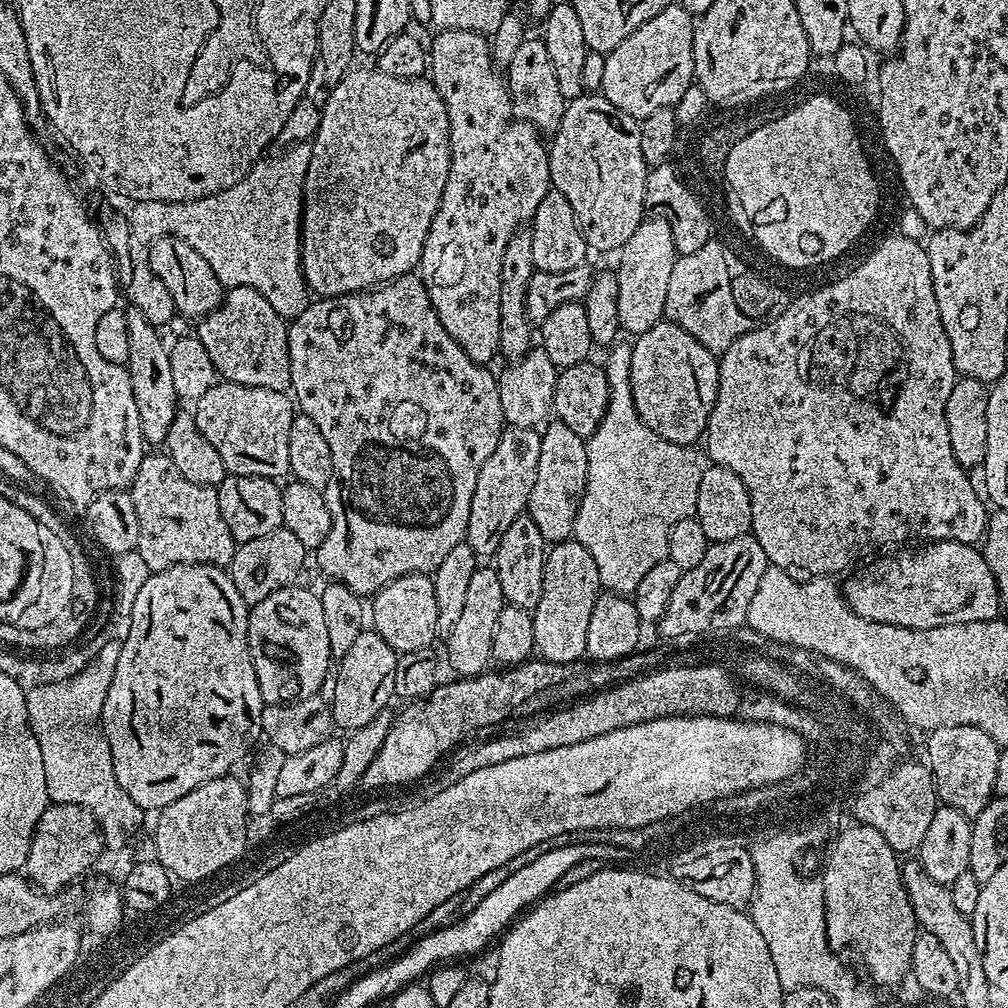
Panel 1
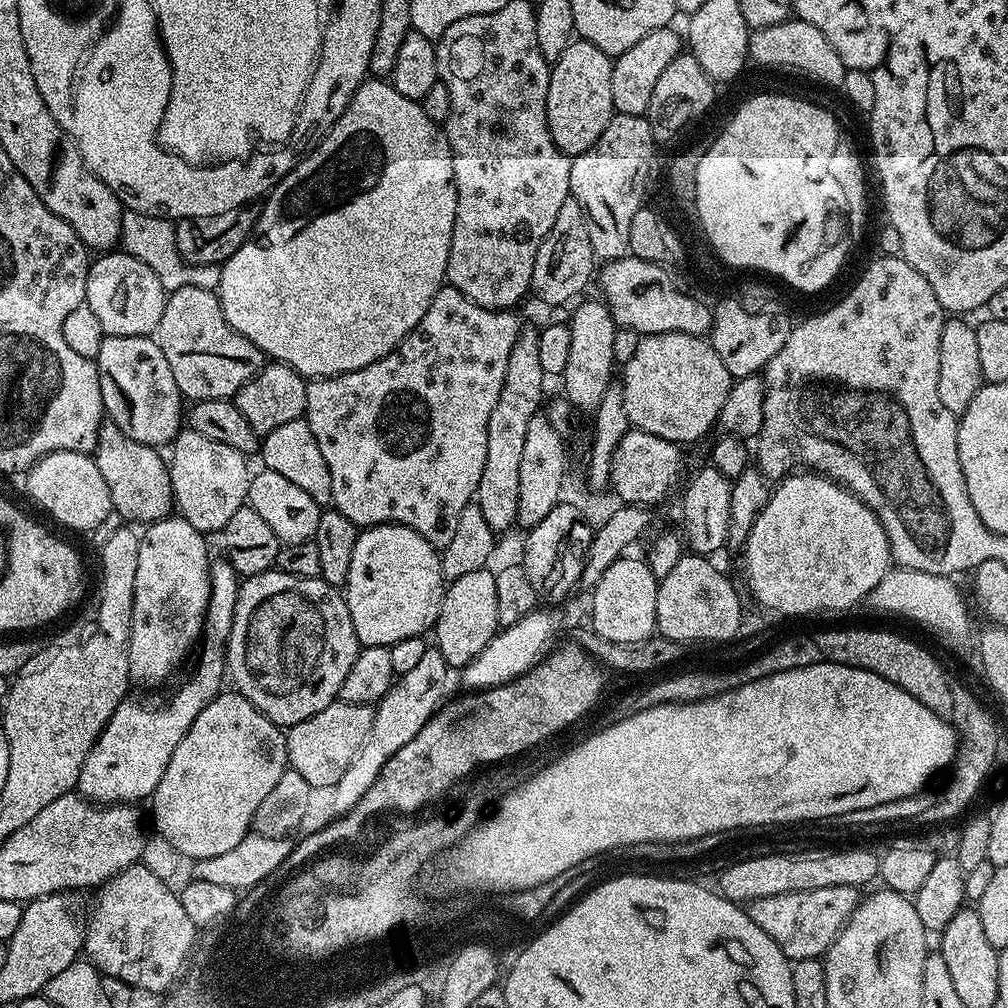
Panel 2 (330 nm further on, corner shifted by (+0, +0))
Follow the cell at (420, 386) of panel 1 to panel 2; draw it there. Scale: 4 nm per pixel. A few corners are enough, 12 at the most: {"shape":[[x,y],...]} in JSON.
{"shape":[[434,294],[307,381],[332,504],[443,550],[522,321]]}

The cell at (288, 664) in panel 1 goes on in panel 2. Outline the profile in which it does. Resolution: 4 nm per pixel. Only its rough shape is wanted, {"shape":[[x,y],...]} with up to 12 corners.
{"shape":[[319,578],[241,579],[226,668],[287,730],[362,645]]}

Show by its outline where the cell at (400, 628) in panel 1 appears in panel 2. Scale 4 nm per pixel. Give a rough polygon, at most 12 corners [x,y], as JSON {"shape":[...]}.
{"shape":[[404,524],[354,542],[354,634],[387,648],[436,627],[440,552]]}

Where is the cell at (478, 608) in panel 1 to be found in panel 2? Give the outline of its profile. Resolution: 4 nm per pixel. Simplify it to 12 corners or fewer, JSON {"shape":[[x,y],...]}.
{"shape":[[496,572],[444,589],[434,647],[462,670],[495,638]]}

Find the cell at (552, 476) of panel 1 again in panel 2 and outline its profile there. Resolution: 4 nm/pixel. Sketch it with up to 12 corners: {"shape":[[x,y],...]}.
{"shape":[[603,299],[567,321],[563,395],[595,413],[614,383],[618,325]]}

